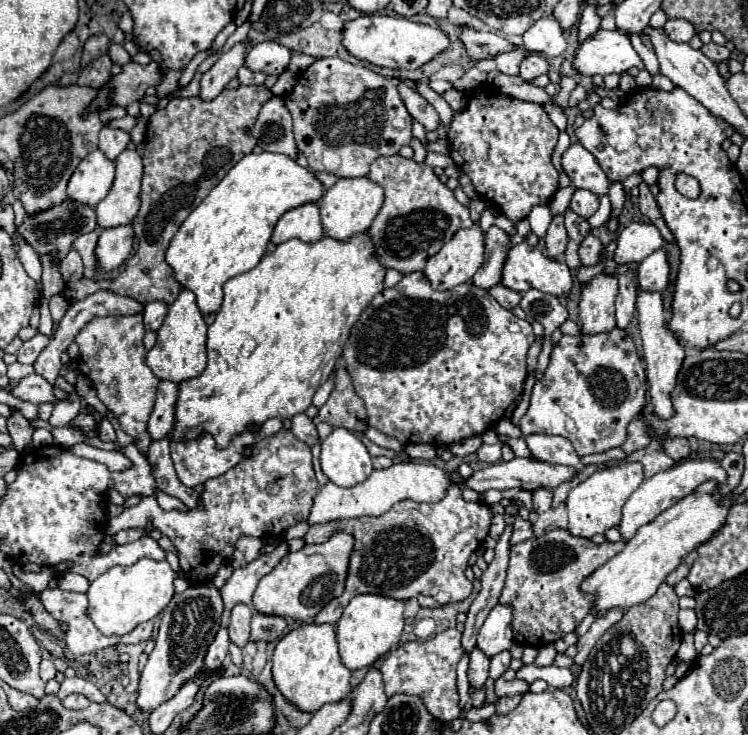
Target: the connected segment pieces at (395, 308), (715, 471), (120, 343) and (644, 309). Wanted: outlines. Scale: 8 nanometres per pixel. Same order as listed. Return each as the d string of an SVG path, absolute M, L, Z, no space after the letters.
M412 272L412 274L406 274L396 286L386 288L380 294L376 294L374 300L364 308L364 312L360 314L360 320L354 324L354 328L350 332L350 338L348 338L346 346L344 346L342 358L346 362L346 370L348 370L350 378L352 378L356 394L366 404L368 424L372 428L380 430L382 434L386 434L390 438L396 438L404 446L406 444L420 444L420 442L424 442L424 444L432 444L434 448L438 448L438 446L450 446L450 444L454 444L458 440L464 440L464 438L476 436L476 434L484 434L490 426L494 428L498 424L498 420L504 418L506 408L522 392L524 378L526 378L526 354L528 354L528 348L530 348L530 344L534 340L536 340L536 336L532 332L530 322L528 320L520 320L510 310L502 308L488 294L488 290L474 286L472 282L464 282L460 286L452 288L452 290L442 290L440 292L440 290L434 290L430 286L430 282L424 276L424 272Z
M698 458L698 460L686 460L686 462L680 462L676 466L672 466L670 470L664 470L664 472L658 472L656 476L644 480L638 490L628 498L628 502L624 504L622 508L622 520L620 520L620 534L622 538L628 542L636 530L648 522L652 522L658 514L662 514L664 510L668 510L670 506L674 506L678 500L682 500L686 494L694 492L702 482L706 480L716 480L718 484L724 484L726 482L726 472L722 470L720 462L718 460L712 460L712 458Z
M142 313L128 316L106 316L94 318L86 328L76 336L76 344L80 346L80 372L92 380L98 398L104 406L118 418L122 432L132 436L138 450L146 456L148 446L152 442L148 434L148 418L154 408L158 378L146 366L146 348L142 346L144 338Z
M638 292L636 300L638 308L638 320L640 320L640 334L644 340L644 360L646 360L646 378L650 384L650 400L652 400L652 412L658 414L658 418L666 420L670 418L670 394L676 386L678 370L684 362L684 346L674 338L674 334L666 328L666 314L662 306L662 296L658 292Z

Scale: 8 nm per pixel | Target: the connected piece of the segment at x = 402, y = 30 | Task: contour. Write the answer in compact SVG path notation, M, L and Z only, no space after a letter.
M368 14L368 16L360 16L356 20L344 22L342 44L346 46L346 50L352 56L366 60L374 66L414 70L414 68L420 68L422 64L430 62L442 50L446 50L448 48L448 36L444 32L440 32L436 26L416 24L416 22L406 20L406 18Z

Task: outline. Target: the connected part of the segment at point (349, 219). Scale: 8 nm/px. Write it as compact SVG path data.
M340 178L332 188L326 190L322 200L318 202L320 220L326 236L344 242L350 240L354 234L366 232L372 220L376 218L382 202L384 202L384 192L376 182L368 178Z

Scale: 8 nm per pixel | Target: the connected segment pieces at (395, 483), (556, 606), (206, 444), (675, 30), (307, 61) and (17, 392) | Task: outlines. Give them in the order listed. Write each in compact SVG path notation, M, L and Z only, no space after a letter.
M400 462L392 464L384 470L374 470L362 484L352 488L340 488L332 482L320 488L318 496L314 498L312 512L308 516L308 524L324 524L330 520L348 520L360 516L382 516L386 514L396 502L400 500L414 500L414 502L440 502L446 496L446 490L454 484L448 470L442 470L428 462Z
M552 530L542 534L540 538L530 538L522 544L512 546L510 550L510 566L506 576L506 586L502 590L500 602L508 602L514 606L514 640L522 646L534 646L540 648L544 644L560 640L564 634L574 632L576 626L584 620L584 616L594 606L594 596L580 590L580 584L602 564L606 564L612 556L622 552L624 542L604 542L604 544L592 544L588 538L574 538L568 530Z
M268 420L262 424L262 428L258 432L248 432L248 434L240 434L236 436L230 446L226 450L218 450L214 446L214 438L210 434L202 434L200 440L196 442L182 442L182 444L170 444L170 450L172 450L172 460L174 460L174 466L176 466L176 472L178 472L178 478L182 480L184 486L188 488L194 488L198 484L204 484L206 480L210 478L216 478L216 476L222 476L224 472L228 472L232 466L236 466L240 460L242 460L242 450L250 444L254 444L258 438L266 438L266 436L272 436L276 434L278 430L282 428L282 422L280 420Z
M670 18L662 30L666 30L666 36L672 42L690 42L690 38L696 34L694 26L688 20L676 20L676 18Z
M294 52L294 54L292 54L292 60L290 60L290 66L288 66L288 70L290 70L290 72L294 72L294 74L298 74L298 72L306 70L306 68L308 68L312 62L314 62L314 58L312 58L312 56Z
M30 374L24 380L20 380L16 388L12 388L12 394L32 404L56 402L54 386L50 386L50 382L46 382L46 378L42 378L40 374Z

